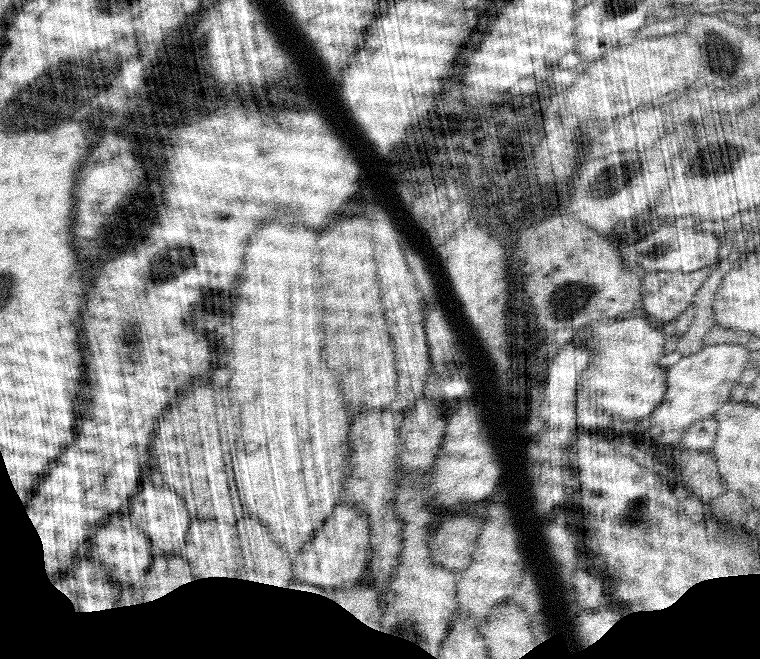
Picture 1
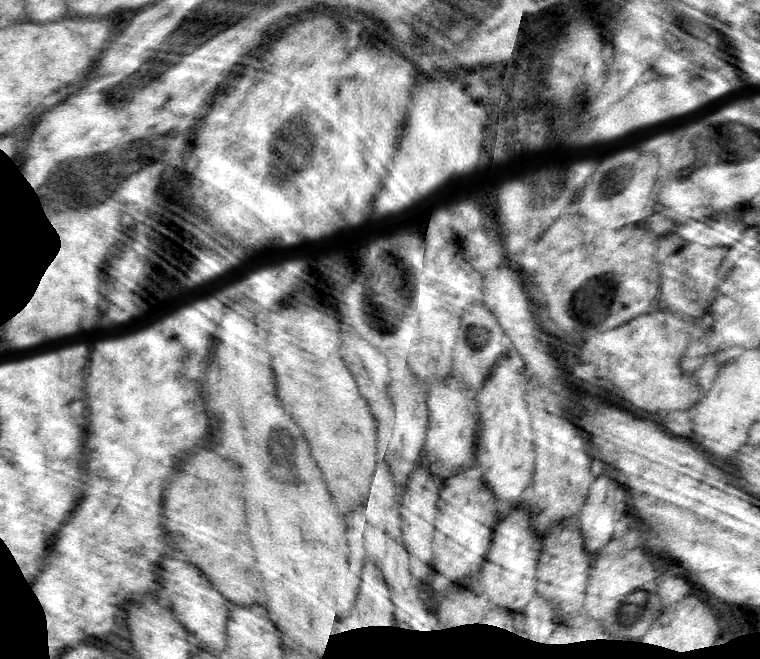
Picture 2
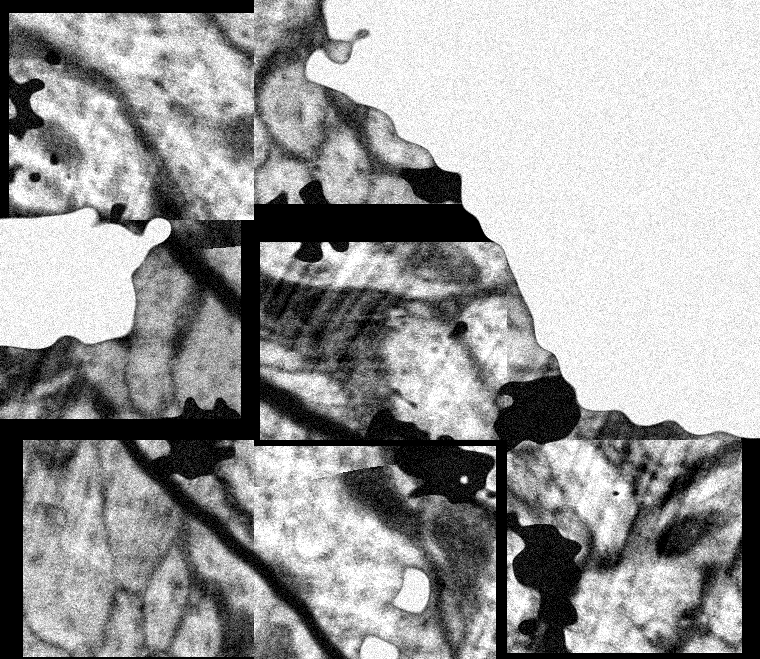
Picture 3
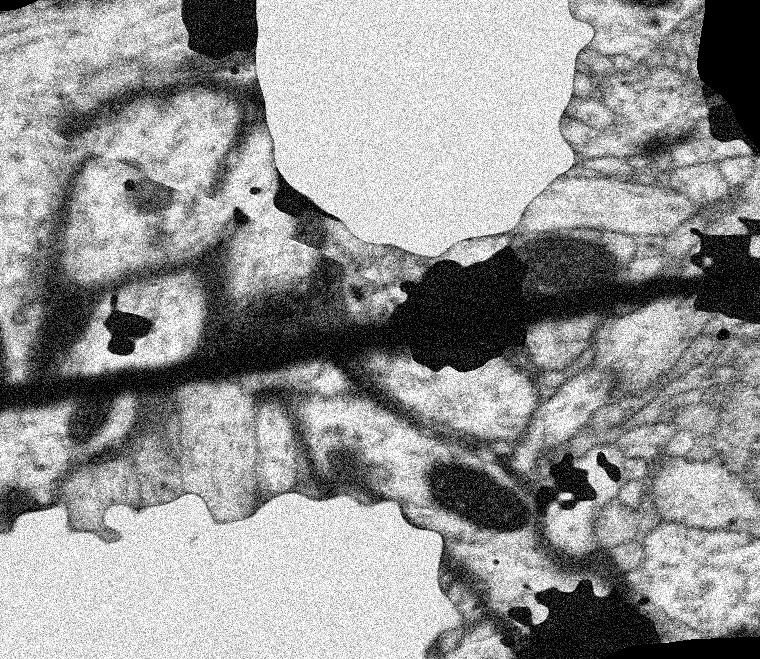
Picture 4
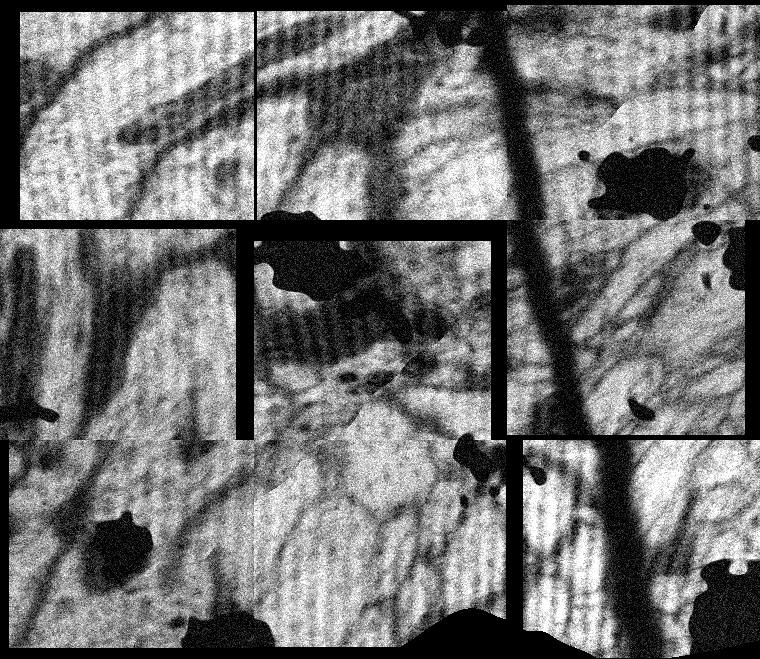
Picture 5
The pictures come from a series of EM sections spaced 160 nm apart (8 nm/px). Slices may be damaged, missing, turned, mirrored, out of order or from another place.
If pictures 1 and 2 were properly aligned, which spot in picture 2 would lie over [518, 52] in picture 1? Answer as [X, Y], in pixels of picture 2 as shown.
[559, 87]

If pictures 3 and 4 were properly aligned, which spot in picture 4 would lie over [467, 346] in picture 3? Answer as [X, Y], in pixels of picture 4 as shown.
[244, 132]

